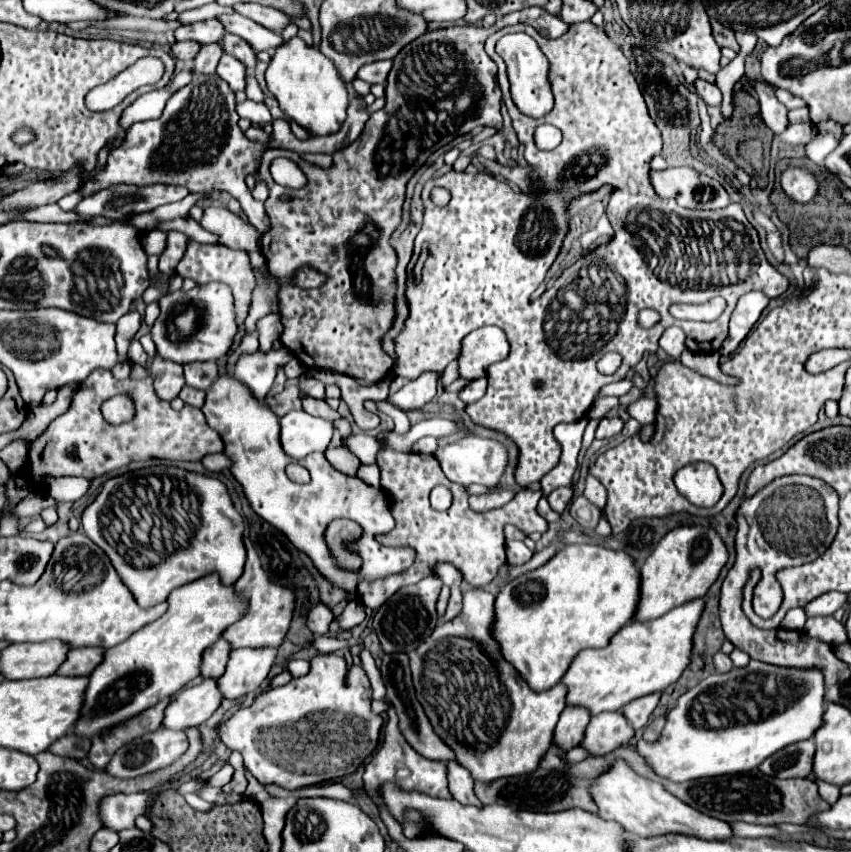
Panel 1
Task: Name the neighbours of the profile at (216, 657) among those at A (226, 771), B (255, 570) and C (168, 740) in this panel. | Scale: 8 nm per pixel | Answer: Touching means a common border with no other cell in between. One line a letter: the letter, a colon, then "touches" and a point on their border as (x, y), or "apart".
A: apart
B: touches (228, 640)
C: apart

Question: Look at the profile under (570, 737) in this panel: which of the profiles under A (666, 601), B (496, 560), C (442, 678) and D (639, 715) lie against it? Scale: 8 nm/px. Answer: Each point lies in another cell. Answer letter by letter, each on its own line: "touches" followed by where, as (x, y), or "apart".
A: apart
B: apart
C: touches (555, 725)
D: apart

